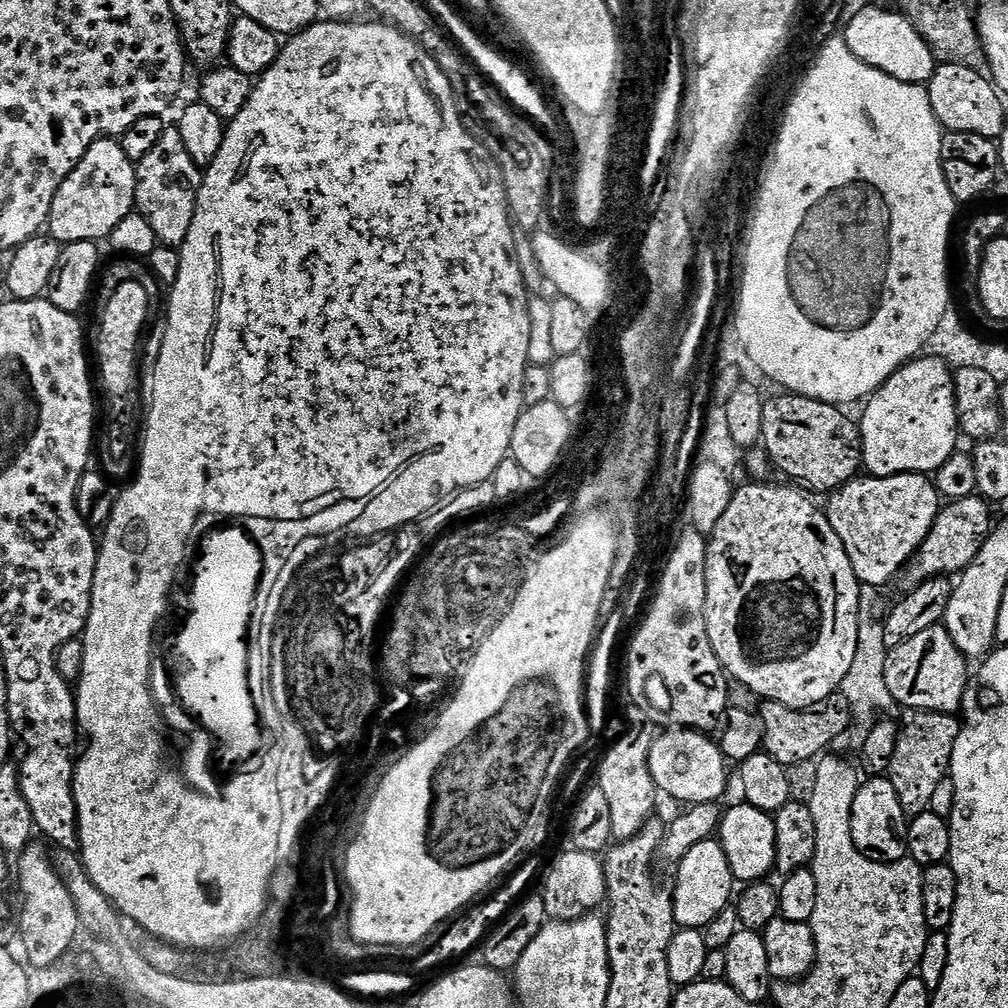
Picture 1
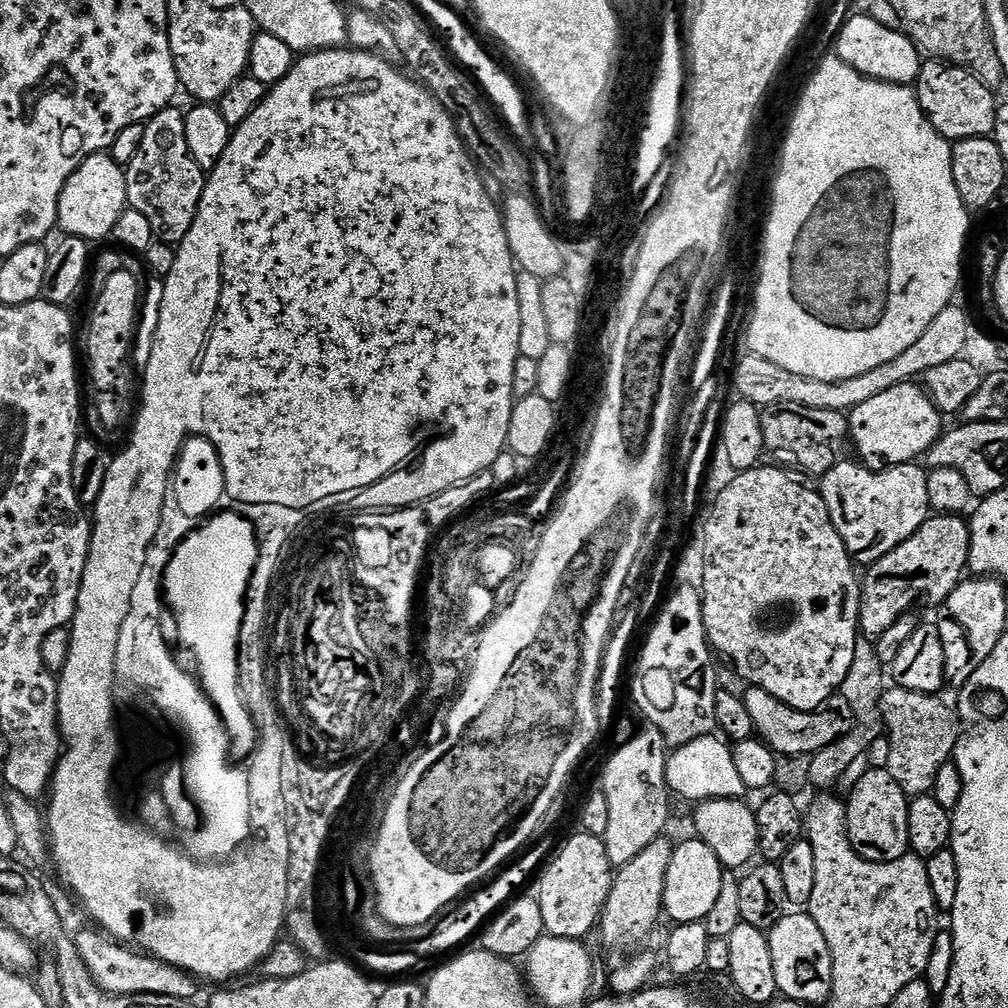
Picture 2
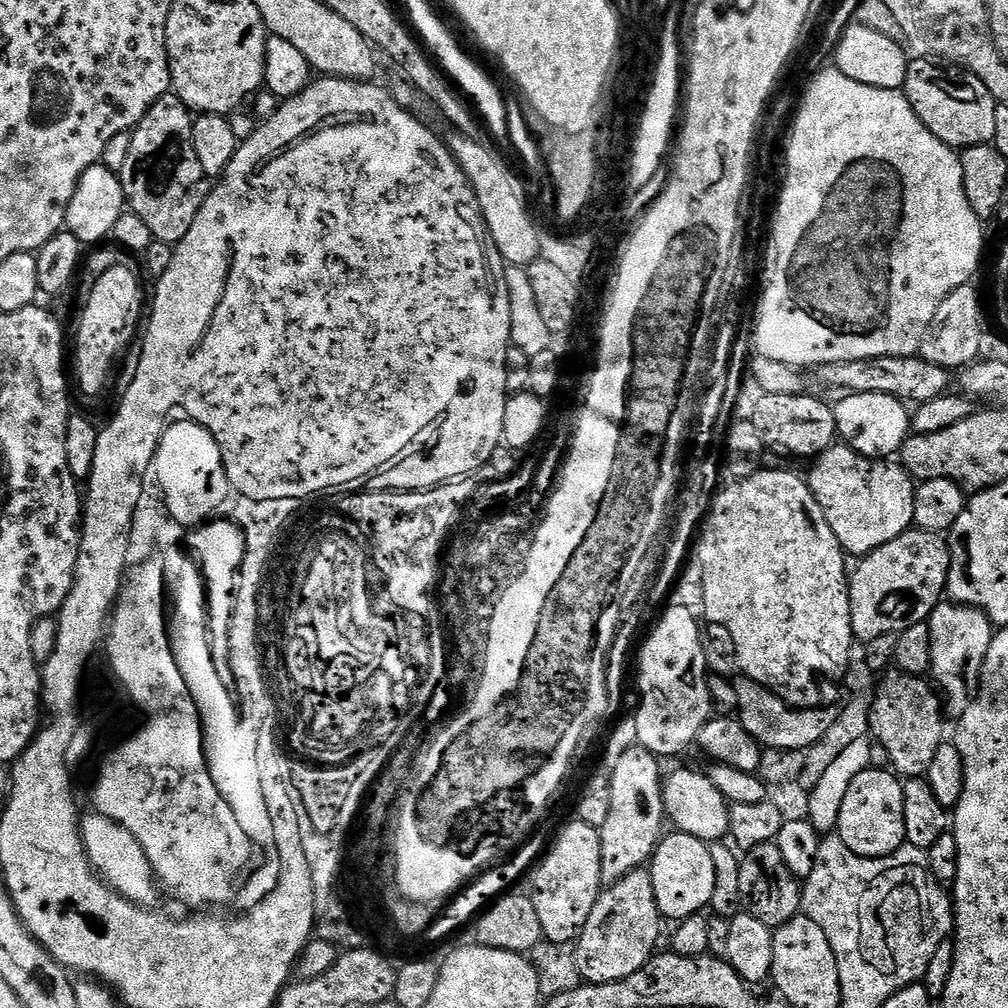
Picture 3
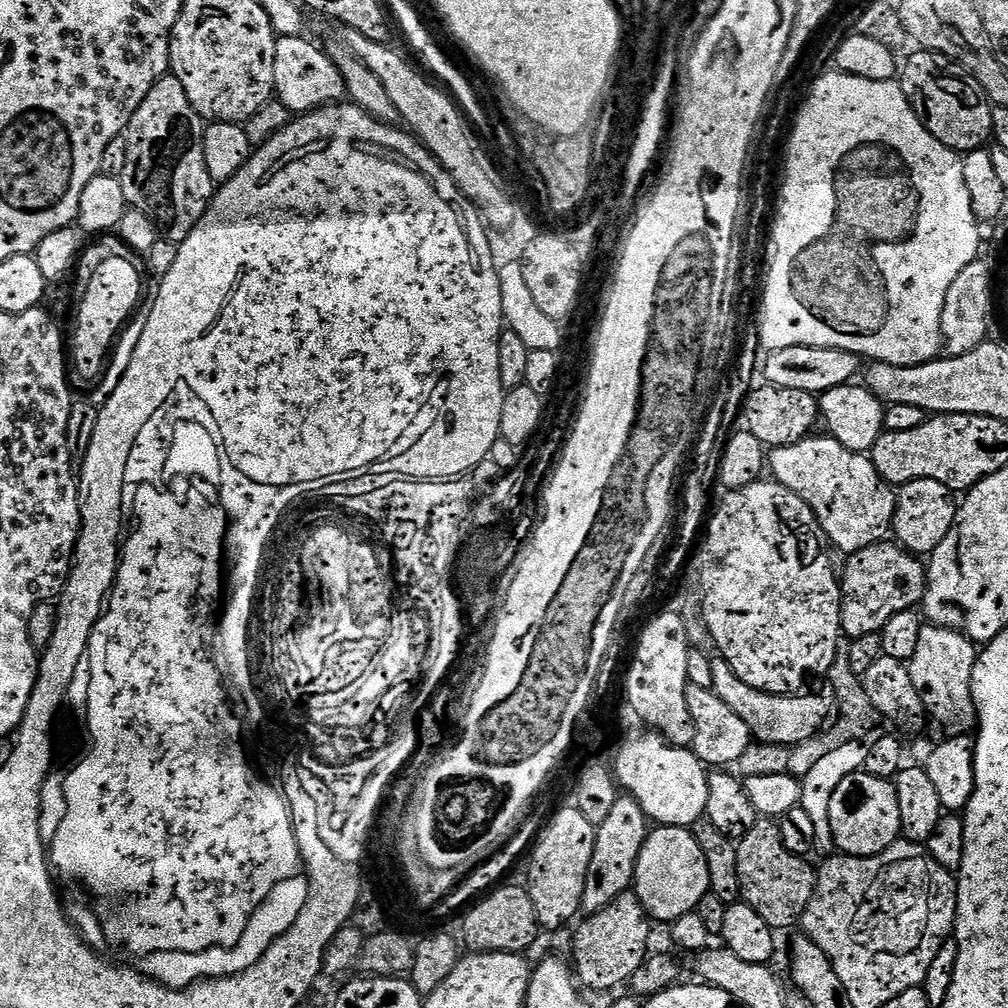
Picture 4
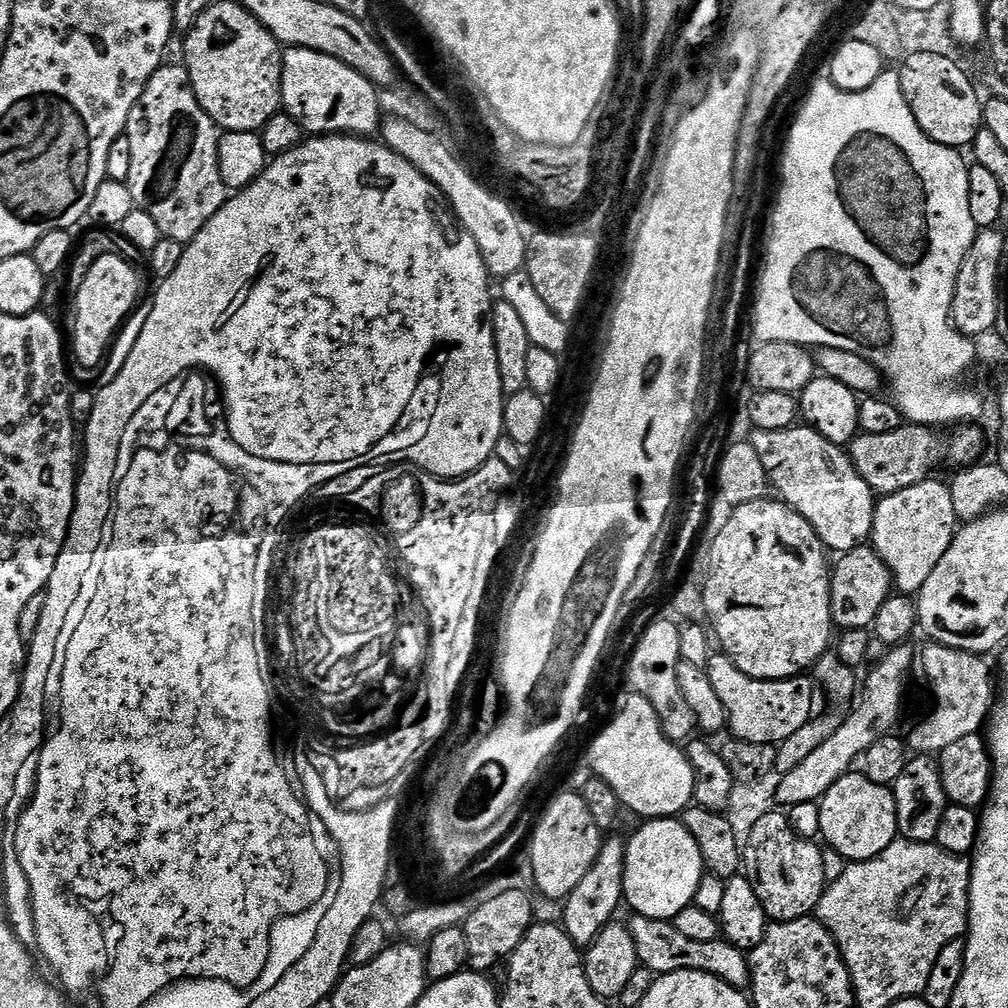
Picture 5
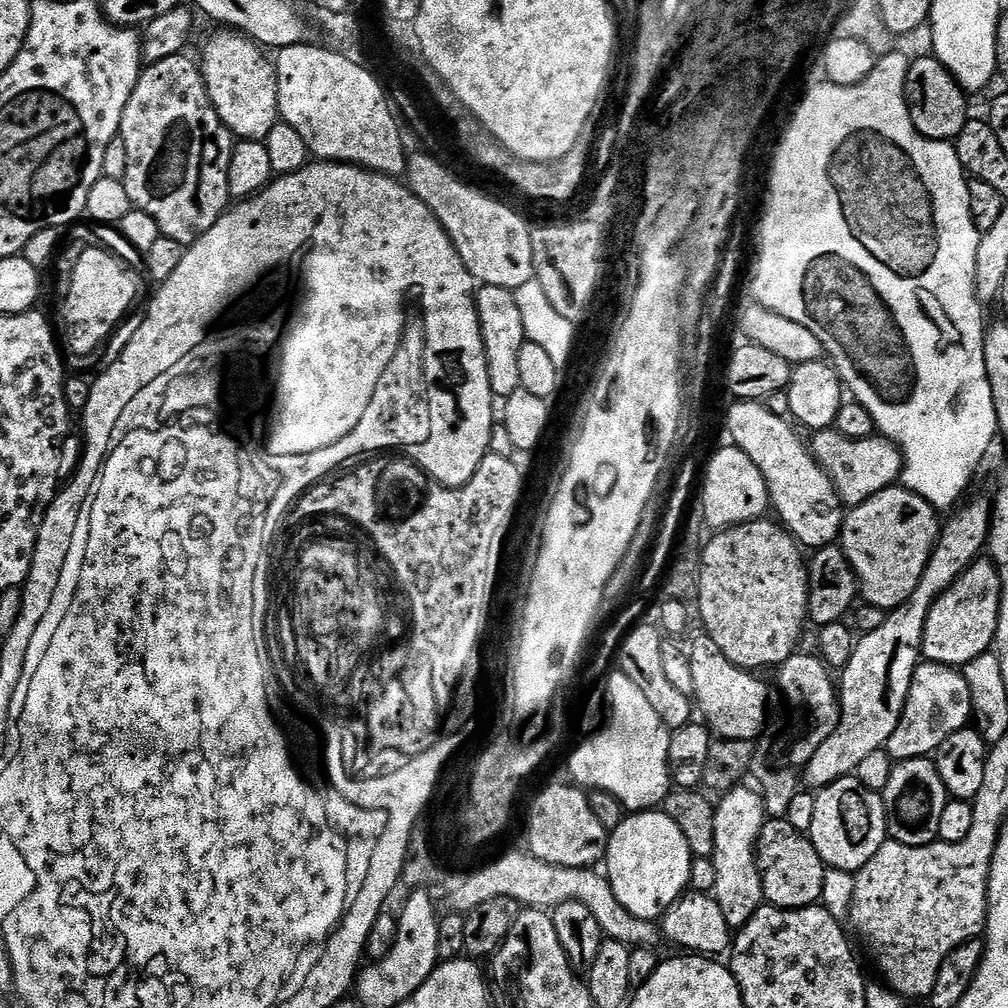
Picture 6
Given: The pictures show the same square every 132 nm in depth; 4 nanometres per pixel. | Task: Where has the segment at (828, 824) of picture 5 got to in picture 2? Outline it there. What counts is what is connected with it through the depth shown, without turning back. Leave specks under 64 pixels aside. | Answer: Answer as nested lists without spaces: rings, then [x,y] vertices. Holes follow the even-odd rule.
[[[869,768],[847,793],[848,837],[852,849],[870,862],[885,864],[909,855],[908,806],[910,797],[894,782],[887,768]]]

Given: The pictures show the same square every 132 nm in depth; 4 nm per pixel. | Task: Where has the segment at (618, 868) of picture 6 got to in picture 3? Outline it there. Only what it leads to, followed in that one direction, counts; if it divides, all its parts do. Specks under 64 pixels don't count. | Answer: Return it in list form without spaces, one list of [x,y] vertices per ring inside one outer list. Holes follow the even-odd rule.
[[[679,830],[673,833],[673,836],[665,835],[656,845],[650,861],[650,871],[654,882],[654,898],[658,898],[661,917],[668,919],[669,916],[672,922],[679,922],[688,916],[703,913],[711,905],[714,894],[714,858],[710,858],[710,847],[705,841]]]

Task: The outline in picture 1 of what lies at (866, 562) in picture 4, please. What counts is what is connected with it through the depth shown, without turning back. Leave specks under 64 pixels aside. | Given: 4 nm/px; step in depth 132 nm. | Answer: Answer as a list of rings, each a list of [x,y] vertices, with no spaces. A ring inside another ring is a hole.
[[[980,495],[970,498],[953,500],[941,507],[940,514],[935,520],[930,534],[923,540],[919,551],[909,560],[904,572],[909,587],[915,587],[924,580],[936,576],[954,576],[966,568],[977,557],[978,551],[985,544],[994,527],[992,520],[991,503]]]

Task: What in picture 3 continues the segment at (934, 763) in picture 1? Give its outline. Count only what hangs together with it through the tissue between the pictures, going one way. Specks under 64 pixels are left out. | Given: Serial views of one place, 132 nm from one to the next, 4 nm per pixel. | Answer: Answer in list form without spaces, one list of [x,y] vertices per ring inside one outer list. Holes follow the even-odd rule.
[[[888,674],[879,681],[872,697],[871,731],[888,755],[888,763],[901,777],[924,778],[938,746],[946,742],[946,708],[937,689],[927,679],[907,674]]]

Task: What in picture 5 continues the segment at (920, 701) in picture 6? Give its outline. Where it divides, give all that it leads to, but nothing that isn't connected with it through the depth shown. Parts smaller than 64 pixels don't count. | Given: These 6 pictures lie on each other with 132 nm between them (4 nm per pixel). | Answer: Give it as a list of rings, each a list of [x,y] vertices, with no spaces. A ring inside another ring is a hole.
[[[929,643],[927,647],[921,656],[919,653],[918,664],[924,667],[928,688],[936,699],[936,709],[906,736],[907,747],[916,754],[938,754],[946,750],[946,746],[958,742],[958,738],[977,735],[985,727],[994,708],[992,668],[984,661],[987,659],[983,655],[954,650],[941,644]]]

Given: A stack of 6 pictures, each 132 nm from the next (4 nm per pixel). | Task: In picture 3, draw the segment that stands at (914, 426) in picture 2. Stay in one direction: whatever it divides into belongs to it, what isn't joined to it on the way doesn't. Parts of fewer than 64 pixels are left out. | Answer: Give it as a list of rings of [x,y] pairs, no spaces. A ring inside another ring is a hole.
[[[853,392],[845,395],[840,401],[835,401],[836,431],[839,439],[847,447],[854,449],[859,456],[866,456],[869,460],[882,460],[892,458],[899,453],[904,441],[910,435],[910,408],[905,401],[890,394],[858,394]]]

